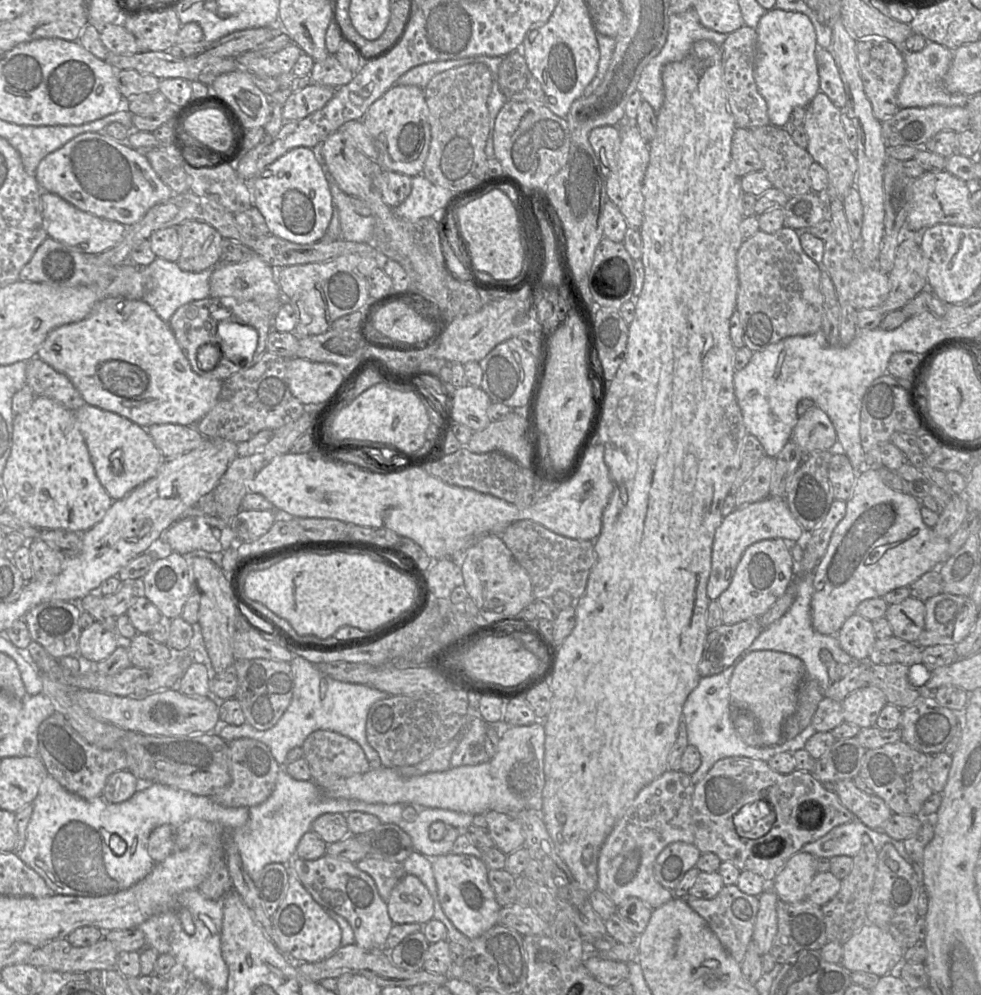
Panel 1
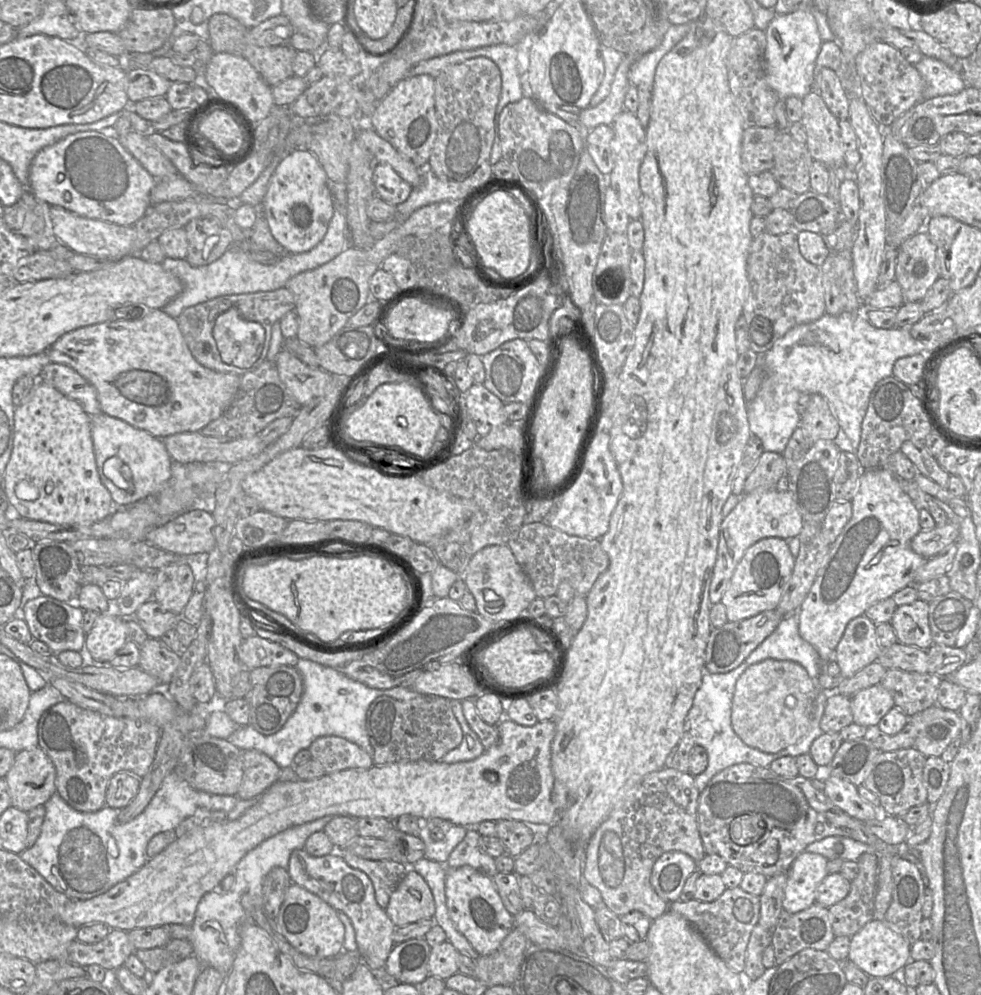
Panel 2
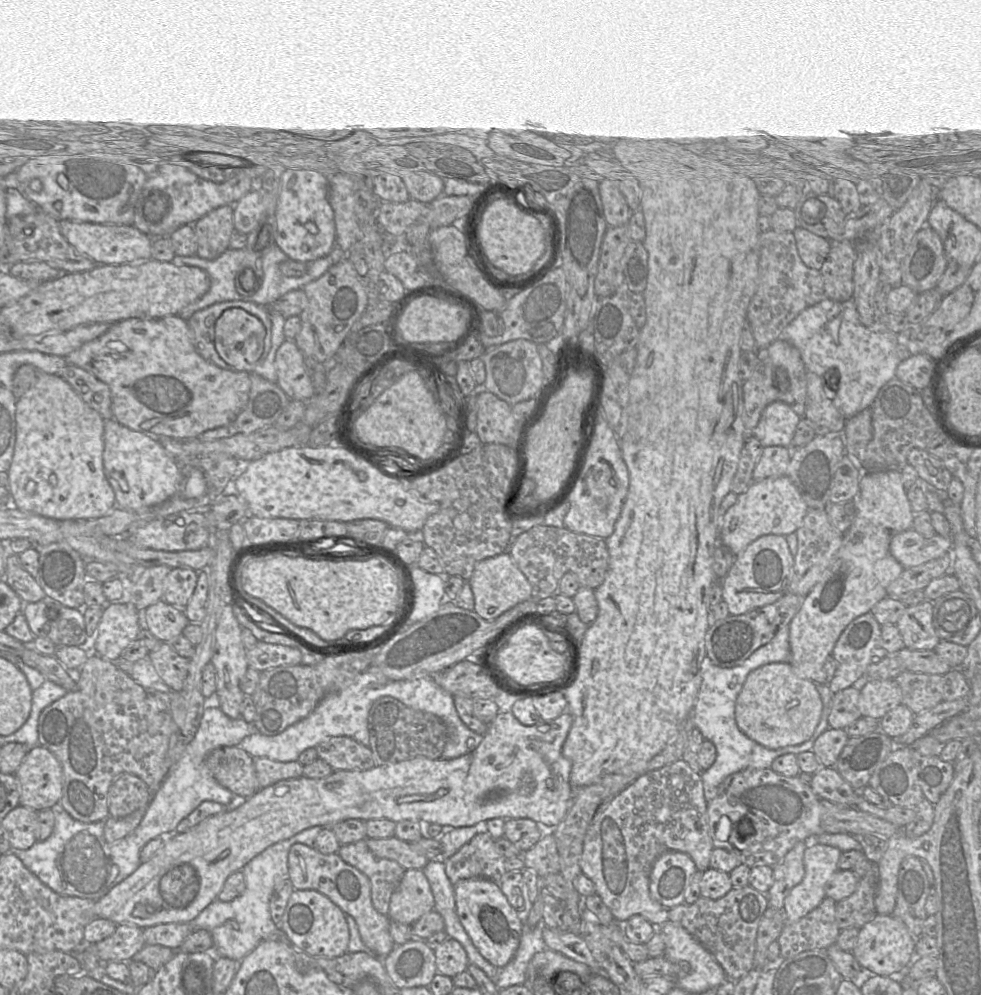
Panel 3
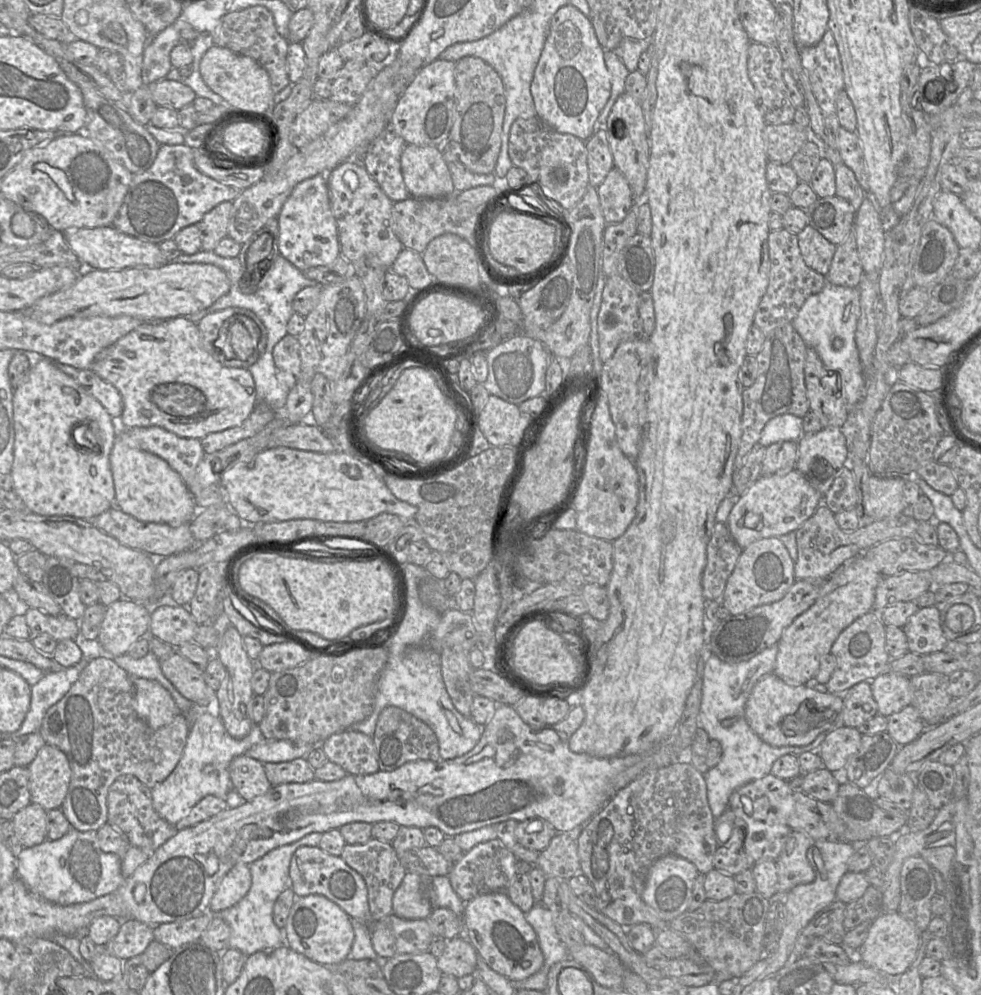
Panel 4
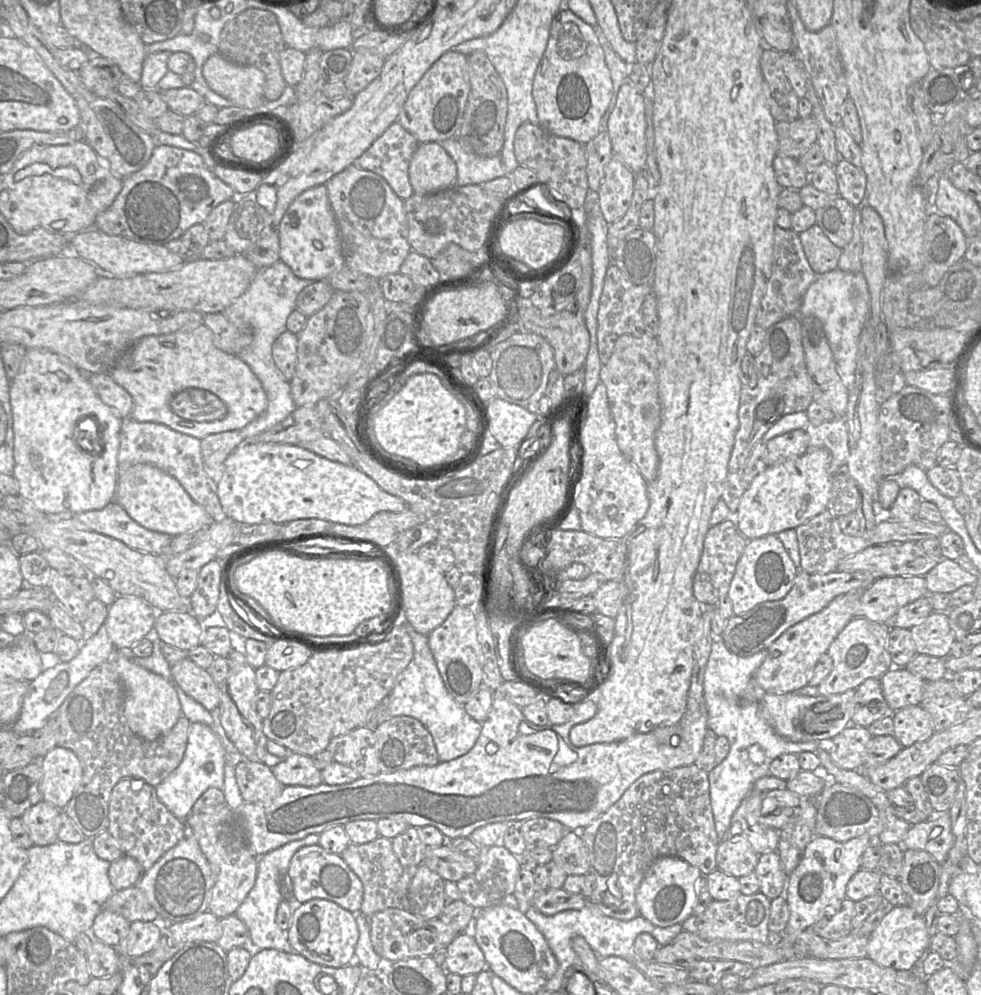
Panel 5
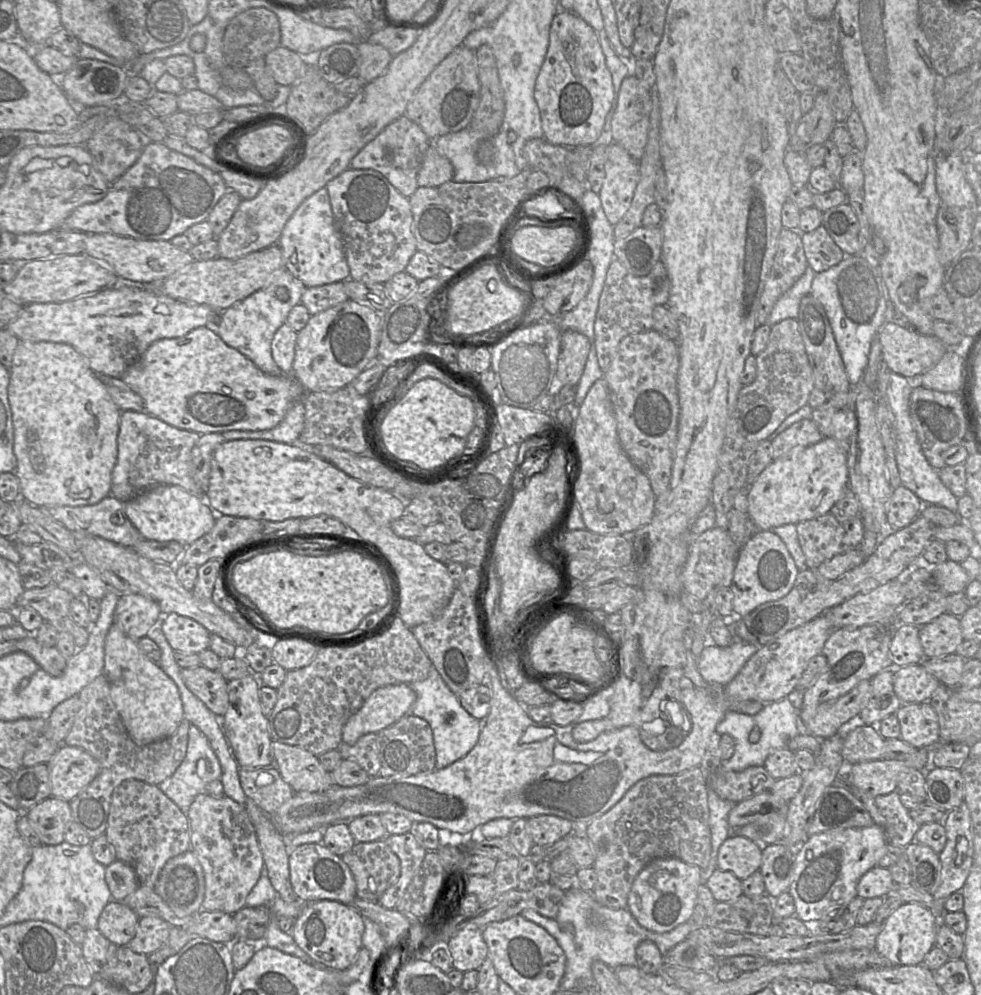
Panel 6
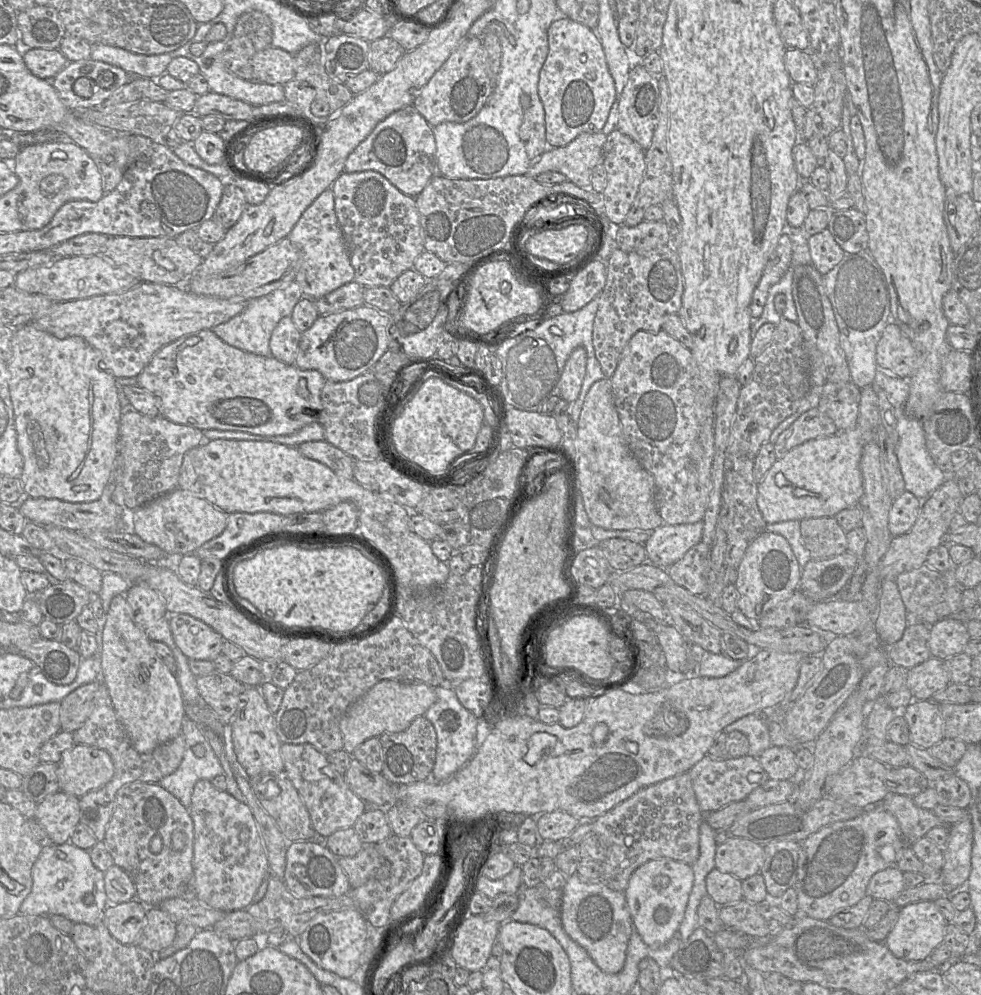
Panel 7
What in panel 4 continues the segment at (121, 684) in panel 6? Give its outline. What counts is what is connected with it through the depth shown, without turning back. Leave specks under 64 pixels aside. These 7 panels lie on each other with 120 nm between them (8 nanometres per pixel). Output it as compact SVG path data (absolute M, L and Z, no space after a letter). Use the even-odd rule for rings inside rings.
M132 678L132 682L133 708L150 728L162 728L180 714L173 697L158 681Z

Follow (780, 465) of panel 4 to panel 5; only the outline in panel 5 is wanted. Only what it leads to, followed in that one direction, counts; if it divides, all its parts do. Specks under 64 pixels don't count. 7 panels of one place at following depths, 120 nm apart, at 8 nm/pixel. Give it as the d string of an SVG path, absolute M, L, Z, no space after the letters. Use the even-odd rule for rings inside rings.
M797 429L776 436L766 443L767 466L796 458L810 449L810 437L805 429Z

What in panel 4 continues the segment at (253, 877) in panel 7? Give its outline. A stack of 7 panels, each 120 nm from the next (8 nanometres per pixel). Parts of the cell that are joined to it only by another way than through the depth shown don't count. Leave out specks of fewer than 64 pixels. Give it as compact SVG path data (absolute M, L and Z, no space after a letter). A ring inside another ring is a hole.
M238 863L222 878L209 907L209 913L219 913L237 904L250 890L252 877L249 865Z

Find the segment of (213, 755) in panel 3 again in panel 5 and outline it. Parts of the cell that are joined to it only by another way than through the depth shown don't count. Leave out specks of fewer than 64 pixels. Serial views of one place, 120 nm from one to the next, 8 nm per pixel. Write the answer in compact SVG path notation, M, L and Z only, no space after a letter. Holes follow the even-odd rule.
M240 760L235 766L235 776L246 803L270 802L284 787L272 769L260 761Z

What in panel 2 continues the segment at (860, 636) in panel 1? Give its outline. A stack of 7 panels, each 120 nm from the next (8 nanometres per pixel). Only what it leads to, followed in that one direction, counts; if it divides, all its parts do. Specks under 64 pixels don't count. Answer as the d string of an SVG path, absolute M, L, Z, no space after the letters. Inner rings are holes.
M865 615L849 621L836 646L833 658L843 679L850 678L865 666L875 662L881 652L876 625Z

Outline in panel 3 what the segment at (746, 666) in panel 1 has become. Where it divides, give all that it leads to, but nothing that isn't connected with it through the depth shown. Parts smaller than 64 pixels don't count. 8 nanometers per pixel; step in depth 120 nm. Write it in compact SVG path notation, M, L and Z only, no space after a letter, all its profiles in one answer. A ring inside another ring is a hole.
M776 662L763 665L748 674L736 698L735 720L738 728L747 737L768 749L777 750L808 741L820 721L822 709L822 700L815 683L800 678L789 662ZM792 700L798 700L794 707L791 707Z

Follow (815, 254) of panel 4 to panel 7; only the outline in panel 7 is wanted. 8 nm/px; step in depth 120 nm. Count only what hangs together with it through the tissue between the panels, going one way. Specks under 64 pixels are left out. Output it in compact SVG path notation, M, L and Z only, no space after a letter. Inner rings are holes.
M828 228L808 238L812 265L825 275L844 257L845 251L835 241Z

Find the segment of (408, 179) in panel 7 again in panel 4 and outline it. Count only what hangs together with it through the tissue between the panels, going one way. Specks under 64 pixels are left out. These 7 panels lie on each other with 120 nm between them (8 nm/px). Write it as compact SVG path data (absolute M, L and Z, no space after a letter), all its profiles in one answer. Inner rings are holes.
M389 128L374 141L362 159L362 164L369 175L393 202L403 201L410 197L401 172L401 155L405 146L405 140Z

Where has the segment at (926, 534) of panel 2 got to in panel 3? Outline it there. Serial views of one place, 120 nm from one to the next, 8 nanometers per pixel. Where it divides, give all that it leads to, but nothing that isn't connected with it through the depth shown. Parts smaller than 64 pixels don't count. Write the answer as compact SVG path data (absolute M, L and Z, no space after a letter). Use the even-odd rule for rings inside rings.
M911 528L893 536L889 550L906 569L920 566L949 552L952 553L952 540L939 534L926 538Z

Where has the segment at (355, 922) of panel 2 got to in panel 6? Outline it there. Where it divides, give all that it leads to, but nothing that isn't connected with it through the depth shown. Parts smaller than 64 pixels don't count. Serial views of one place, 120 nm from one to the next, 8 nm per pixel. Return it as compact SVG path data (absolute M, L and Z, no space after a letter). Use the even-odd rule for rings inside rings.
M308 843L295 848L289 855L289 873L292 889L303 902L335 900L349 904L357 897L356 883L349 867L323 843Z

